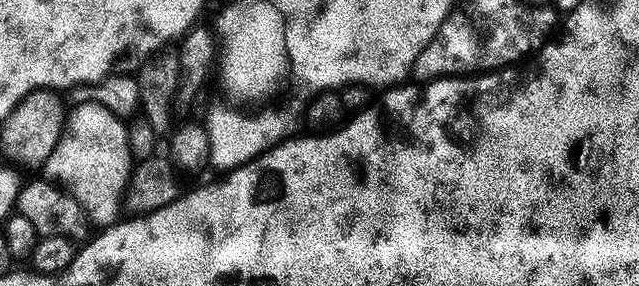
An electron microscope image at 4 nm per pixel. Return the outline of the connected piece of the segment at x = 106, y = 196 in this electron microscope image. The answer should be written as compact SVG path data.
M86 99L82 105L68 110L65 129L59 143L55 143L55 151L47 155L43 172L48 180L61 186L80 203L94 226L108 227L116 225L122 216L121 205L123 209L134 168L135 158L129 146L126 122L107 107Z

